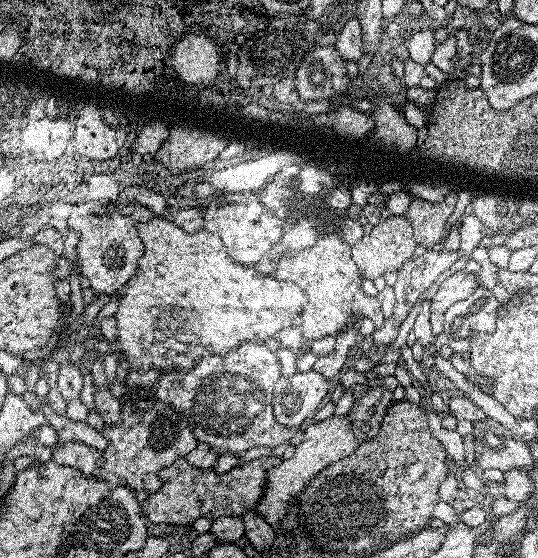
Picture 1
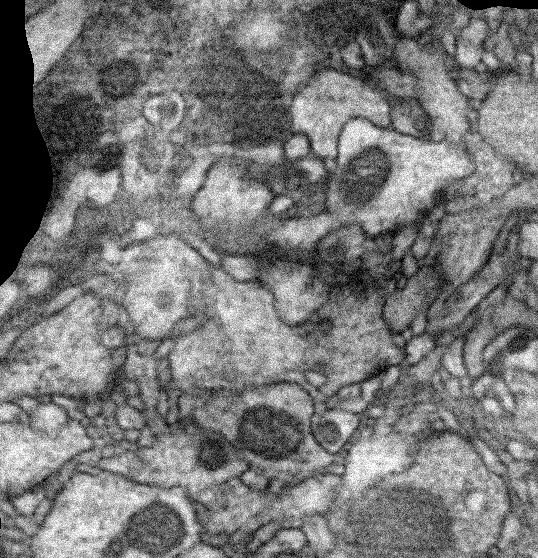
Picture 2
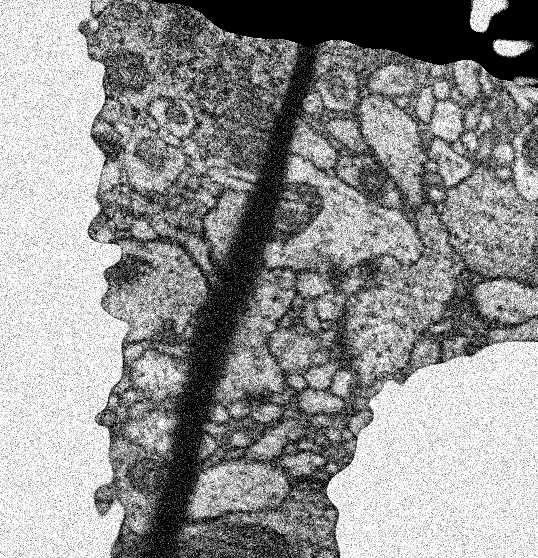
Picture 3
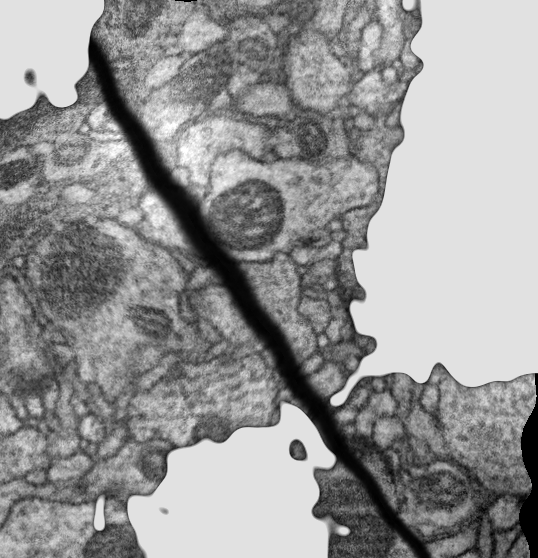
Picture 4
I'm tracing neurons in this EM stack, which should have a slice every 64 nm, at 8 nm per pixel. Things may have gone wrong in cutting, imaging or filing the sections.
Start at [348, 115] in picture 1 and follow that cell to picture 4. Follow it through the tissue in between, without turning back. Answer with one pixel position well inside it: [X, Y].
[263, 99]

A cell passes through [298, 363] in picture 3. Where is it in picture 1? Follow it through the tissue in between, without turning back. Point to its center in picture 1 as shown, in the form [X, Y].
[396, 238]

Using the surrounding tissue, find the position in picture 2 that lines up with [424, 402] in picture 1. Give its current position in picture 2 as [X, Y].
[474, 437]

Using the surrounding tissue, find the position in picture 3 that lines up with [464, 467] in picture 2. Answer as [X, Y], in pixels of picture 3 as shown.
[329, 524]

